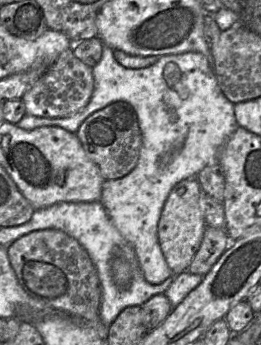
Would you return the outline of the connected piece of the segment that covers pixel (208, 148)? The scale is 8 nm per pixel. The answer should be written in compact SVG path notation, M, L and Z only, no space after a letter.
M103 45L101 59L93 68L94 92L89 104L81 112L65 118L25 115L16 125L24 130L57 126L76 133L87 117L113 102L125 101L134 108L143 139L138 163L124 177L104 181L100 202L121 235L133 244L145 280L158 285L173 276L158 239L158 223L165 201L177 183L196 177L207 165L219 164L219 155L225 142L238 127L234 103L222 93L211 65L210 55L192 51L162 55L154 64L134 69L120 65L114 58L113 51L110 46Z

